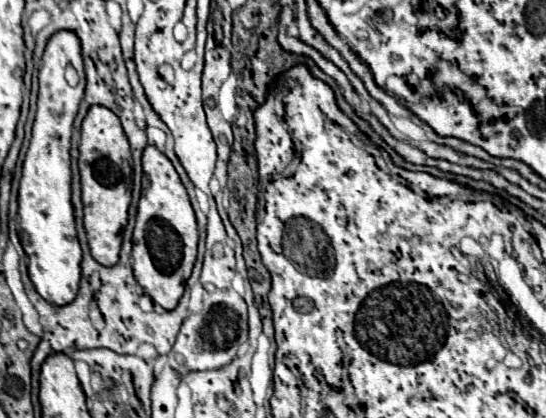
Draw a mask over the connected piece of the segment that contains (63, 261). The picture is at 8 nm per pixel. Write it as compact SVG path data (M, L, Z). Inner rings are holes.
M57 31L49 37L43 57L41 69L38 73L39 92L37 99L37 115L33 123L33 137L23 161L23 177L19 185L19 217L21 217L21 245L29 259L29 279L33 281L37 293L53 305L71 303L79 291L81 279L81 247L77 241L75 231L75 217L73 217L73 203L71 203L71 169L69 169L69 145L71 145L71 125L79 109L79 101L83 99L85 89L85 73L83 73L83 57L81 57L81 41L73 31ZM73 63L81 81L77 87L71 87L65 81L65 67Z

